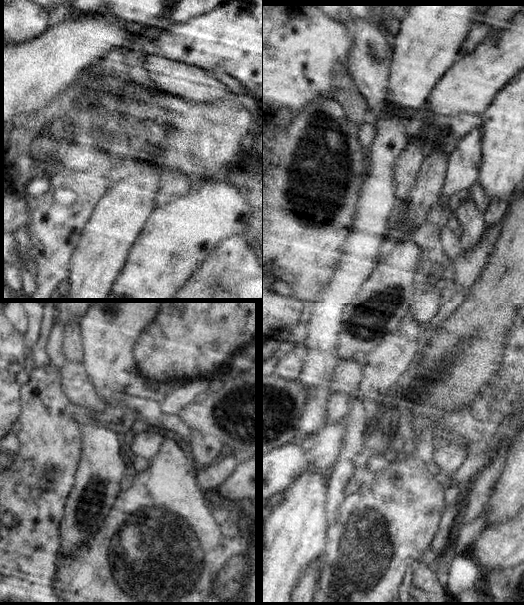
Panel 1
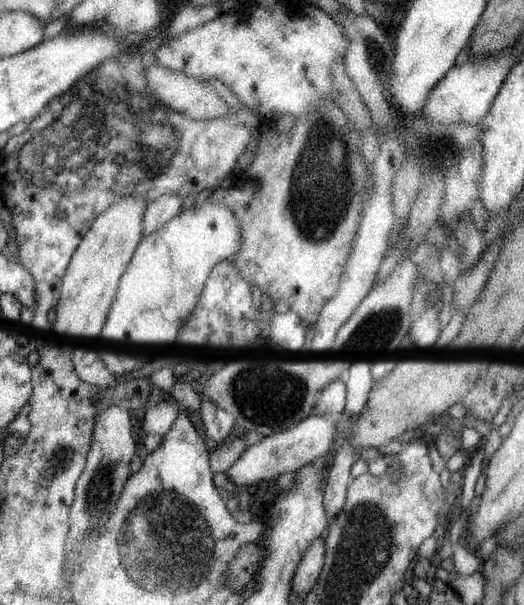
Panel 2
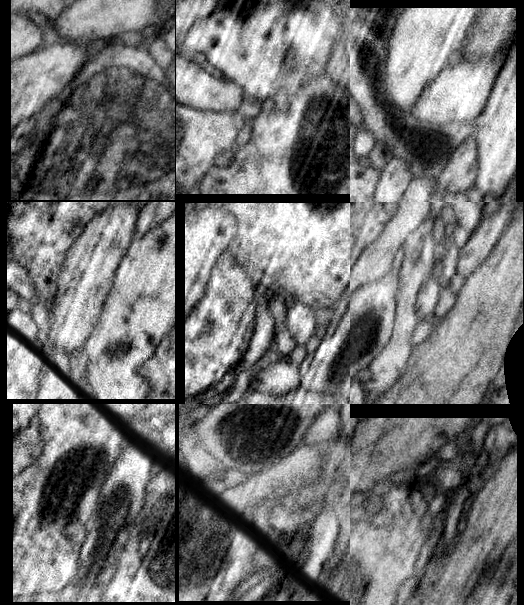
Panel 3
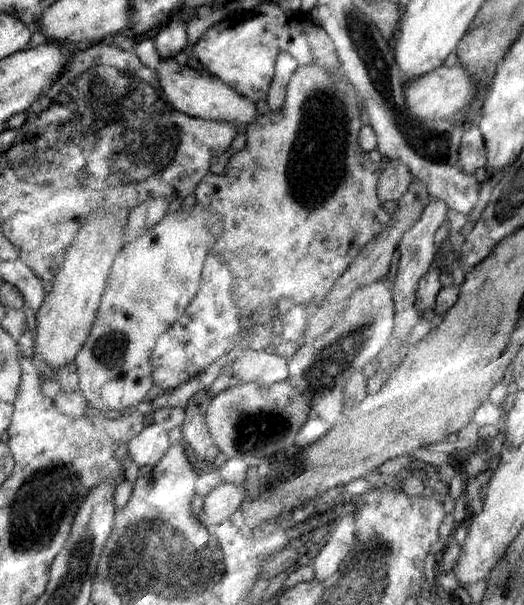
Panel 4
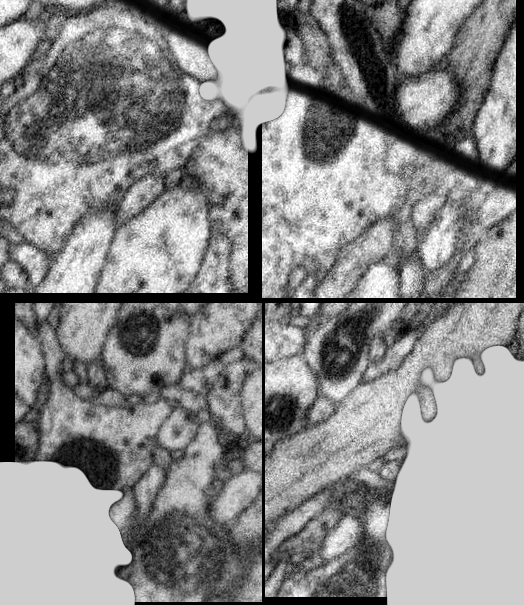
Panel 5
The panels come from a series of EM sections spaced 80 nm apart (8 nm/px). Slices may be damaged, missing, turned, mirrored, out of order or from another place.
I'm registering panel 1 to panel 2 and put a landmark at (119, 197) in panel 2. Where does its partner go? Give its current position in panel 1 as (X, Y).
(124, 181)

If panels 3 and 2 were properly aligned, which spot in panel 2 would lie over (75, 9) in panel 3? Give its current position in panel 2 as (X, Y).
(70, 7)

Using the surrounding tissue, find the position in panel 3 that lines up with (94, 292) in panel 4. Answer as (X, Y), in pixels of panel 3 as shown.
(99, 295)

